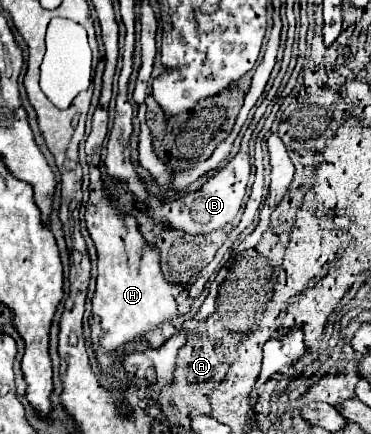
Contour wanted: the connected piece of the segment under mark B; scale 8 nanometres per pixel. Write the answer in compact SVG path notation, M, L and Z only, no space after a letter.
M246 130L246 134L242 136L242 146L240 146L240 152L208 182L204 184L200 190L196 192L190 192L178 200L172 200L172 202L164 202L164 198L158 198L158 196L150 196L146 194L146 190L140 190L140 180L138 178L126 178L126 192L132 194L134 198L144 198L144 204L148 208L148 214L150 218L154 220L162 220L166 228L174 228L174 230L182 230L186 234L208 234L208 232L214 232L226 224L230 224L242 202L244 202L244 194L246 194L246 184L248 184L248 178L250 178L250 156L248 156L248 140L250 140L250 134L252 130Z

